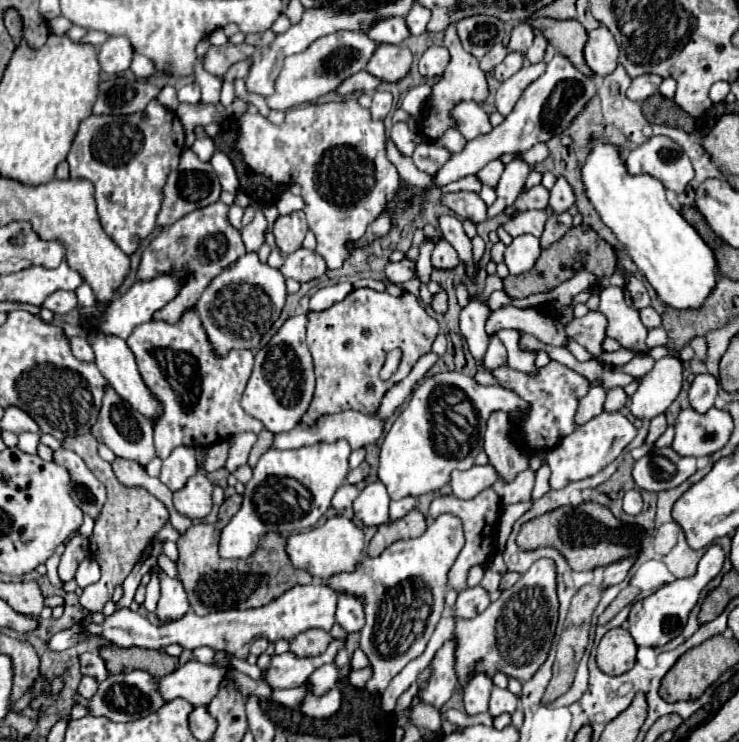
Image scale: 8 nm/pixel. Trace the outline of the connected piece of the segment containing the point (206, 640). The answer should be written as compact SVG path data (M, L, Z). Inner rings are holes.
M317 581L311 585L297 585L285 591L285 595L279 595L269 605L259 607L259 609L245 609L245 611L229 609L229 611L209 613L203 617L195 613L187 613L181 619L169 621L163 625L153 625L149 623L149 619L141 617L139 613L131 609L117 609L111 617L105 617L101 623L85 623L81 631L85 631L89 637L101 637L103 641L115 647L121 647L121 649L143 647L143 649L163 651L167 645L173 645L173 643L179 643L185 649L207 645L215 651L227 651L235 655L237 659L245 661L249 655L251 643L263 637L263 631L268 631L268 637L275 637L268 638L273 643L280 639L290 641L295 635L307 629L313 629L313 627L321 627L329 631L335 623L335 605L337 605L337 593L325 583ZM272 631L275 631L275 634Z

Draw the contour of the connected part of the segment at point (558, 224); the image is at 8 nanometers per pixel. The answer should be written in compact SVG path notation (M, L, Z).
M551 213L549 221L545 223L545 231L543 231L543 235L541 235L541 249L547 249L549 245L557 243L557 241L573 227L571 221L573 221L573 219L571 219L569 213L561 213L561 215Z

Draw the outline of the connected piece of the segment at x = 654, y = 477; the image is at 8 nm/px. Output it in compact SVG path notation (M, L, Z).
M671 447L651 449L633 467L633 479L641 489L665 491L681 485L697 471L695 457L681 457Z

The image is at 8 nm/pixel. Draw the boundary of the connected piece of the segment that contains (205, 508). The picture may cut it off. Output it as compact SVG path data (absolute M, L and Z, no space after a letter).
M195 475L181 491L173 493L173 503L179 513L189 519L203 519L213 507L213 483L205 475Z

